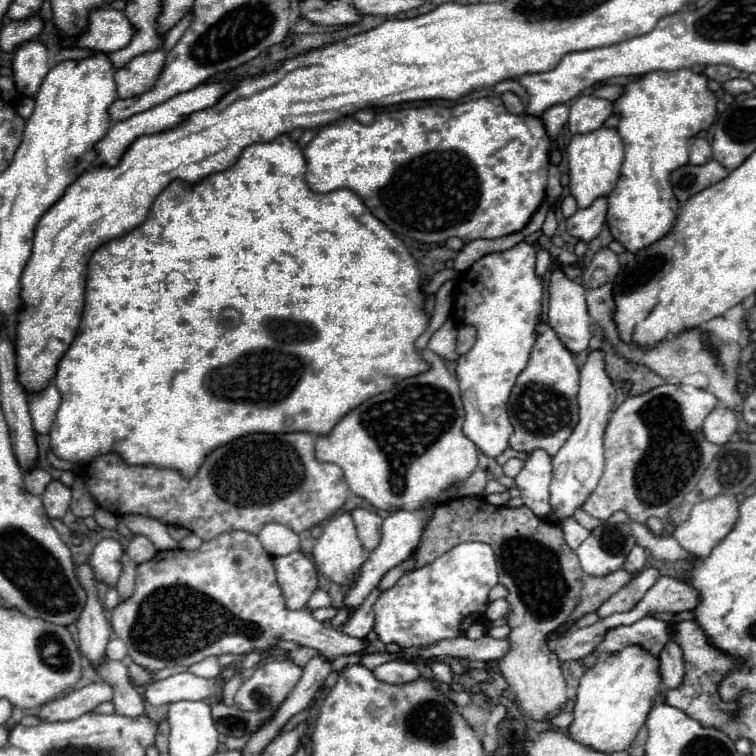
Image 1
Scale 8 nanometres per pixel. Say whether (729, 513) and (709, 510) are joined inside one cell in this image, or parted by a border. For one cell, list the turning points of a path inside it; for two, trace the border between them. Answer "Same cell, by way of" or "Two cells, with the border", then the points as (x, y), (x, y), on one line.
Same cell, by way of (719, 519)

